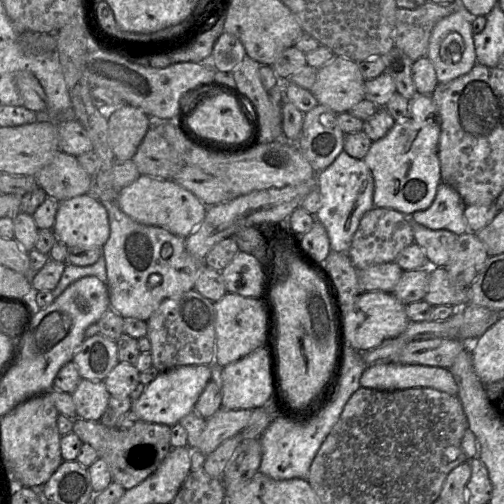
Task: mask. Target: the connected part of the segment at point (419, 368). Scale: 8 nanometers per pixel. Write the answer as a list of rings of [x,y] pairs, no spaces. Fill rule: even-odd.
[[[397,362],[366,366],[360,385],[381,391],[428,387],[454,396],[458,394],[457,384],[448,368]]]

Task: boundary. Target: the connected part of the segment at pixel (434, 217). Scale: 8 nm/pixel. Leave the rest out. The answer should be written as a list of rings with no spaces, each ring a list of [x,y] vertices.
[[[441,182],[433,203],[425,210],[414,212],[411,218],[429,229],[449,230],[460,236],[470,231],[464,216],[465,207],[458,192]]]

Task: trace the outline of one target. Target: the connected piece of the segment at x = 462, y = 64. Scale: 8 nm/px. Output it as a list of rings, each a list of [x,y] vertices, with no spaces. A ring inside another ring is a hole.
[[[462,5],[451,15],[441,19],[433,28],[429,45],[427,57],[433,63],[439,83],[447,83],[466,73],[468,73],[477,63],[476,52],[473,42],[472,22],[477,16],[472,15]]]

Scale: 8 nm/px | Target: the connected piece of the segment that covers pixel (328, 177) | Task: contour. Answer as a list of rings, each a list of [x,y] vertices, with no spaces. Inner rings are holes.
[[[342,151],[330,166],[316,173],[316,178],[321,207],[314,215],[315,219],[327,231],[330,250],[347,253],[361,218],[374,207],[373,175],[363,159],[353,158]]]

